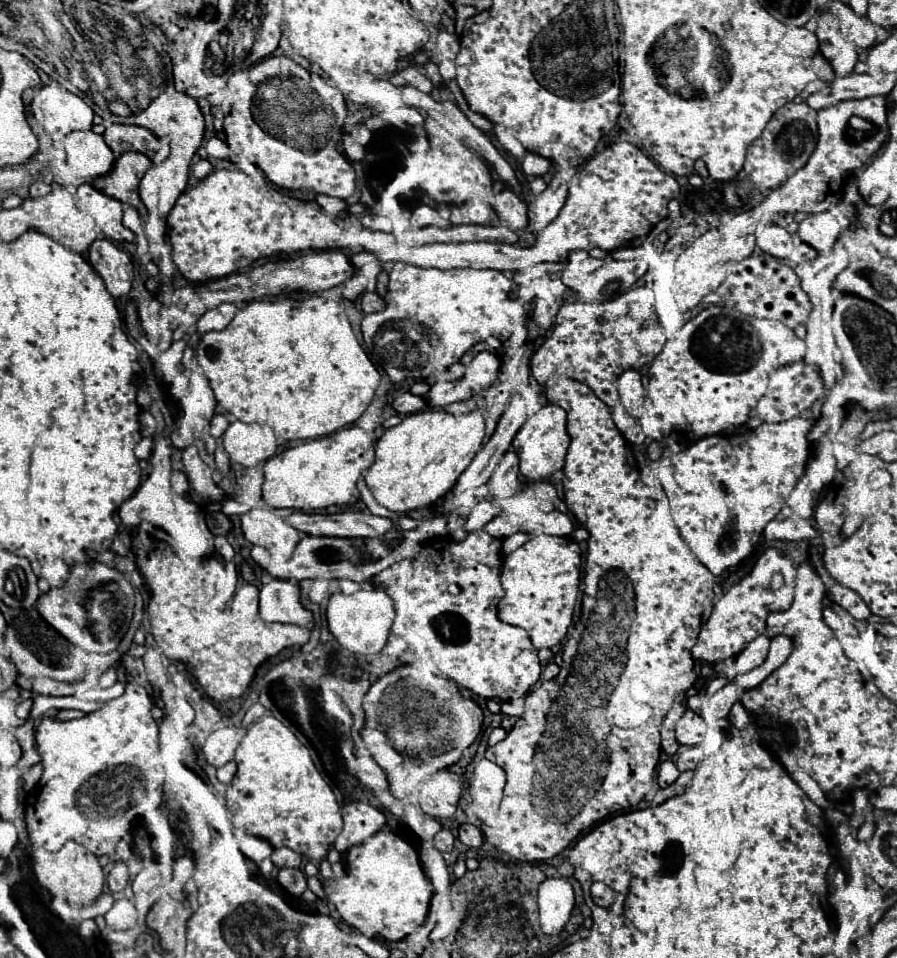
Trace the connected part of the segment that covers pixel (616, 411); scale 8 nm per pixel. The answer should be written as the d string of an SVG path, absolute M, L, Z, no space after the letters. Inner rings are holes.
M616 405L616 407L612 409L612 419L614 419L616 427L618 427L622 433L626 433L626 431L628 431L628 425L630 425L630 417L626 415L626 411L624 411L620 405Z

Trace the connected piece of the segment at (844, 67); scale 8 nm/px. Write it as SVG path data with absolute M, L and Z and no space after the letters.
M820 25L816 29L816 35L820 41L820 53L830 61L836 75L840 75L840 77L850 75L854 71L856 61L858 61L856 45L846 41L836 27Z

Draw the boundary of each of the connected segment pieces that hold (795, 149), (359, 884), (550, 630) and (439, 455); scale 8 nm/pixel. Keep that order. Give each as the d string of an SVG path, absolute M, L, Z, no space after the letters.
M790 101L772 115L772 119L768 121L760 139L756 139L748 147L744 171L750 175L750 179L754 181L756 187L772 189L778 183L786 181L786 177L796 173L806 163L806 159L810 157L810 153L816 145L816 135L818 135L816 111L810 109L806 103L796 105Z
M383 827L364 843L354 845L348 851L348 861L350 871L342 877L332 877L328 881L332 887L326 887L326 895L350 927L356 927L366 937L382 935L388 941L396 941L424 925L430 891L410 843Z
M534 535L504 559L500 583L506 595L498 607L500 619L526 629L536 649L551 649L563 643L580 594L582 561L583 553L570 537Z
M424 409L408 413L396 427L384 429L376 443L376 461L362 473L374 499L396 513L422 509L436 503L454 485L482 447L486 435L484 419L478 411L450 415L444 409Z

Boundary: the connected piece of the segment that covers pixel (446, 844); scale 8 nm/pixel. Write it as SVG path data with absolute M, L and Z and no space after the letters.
M442 827L438 833L436 833L436 837L434 837L434 847L438 849L438 851L450 851L452 849L452 843L454 843L454 837L452 837L452 833L446 829L446 827Z

